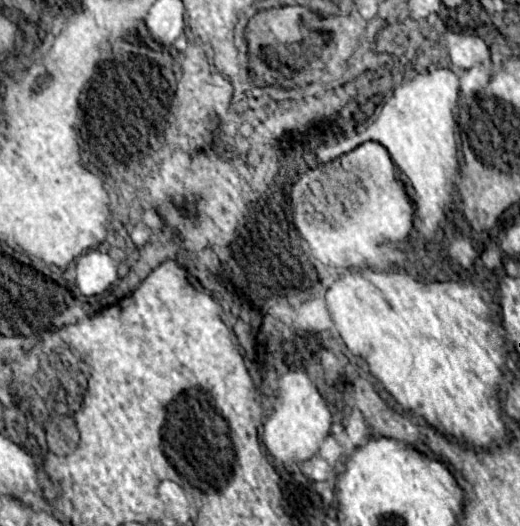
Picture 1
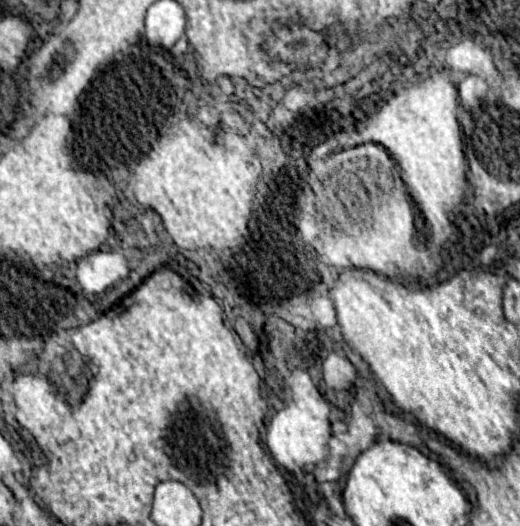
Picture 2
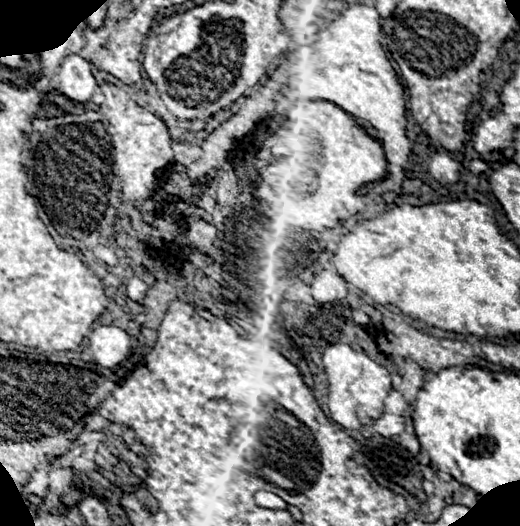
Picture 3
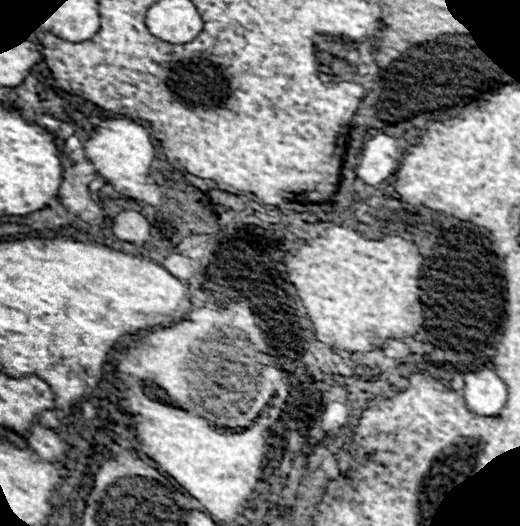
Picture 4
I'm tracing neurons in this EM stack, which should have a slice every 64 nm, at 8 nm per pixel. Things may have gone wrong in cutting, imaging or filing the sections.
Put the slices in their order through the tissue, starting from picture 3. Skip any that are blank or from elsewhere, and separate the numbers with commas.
3, 1, 2, 4

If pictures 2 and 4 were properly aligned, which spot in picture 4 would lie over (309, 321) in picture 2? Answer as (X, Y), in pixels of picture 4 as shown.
(186, 248)

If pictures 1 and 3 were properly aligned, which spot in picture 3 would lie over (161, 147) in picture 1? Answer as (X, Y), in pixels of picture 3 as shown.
(122, 201)

